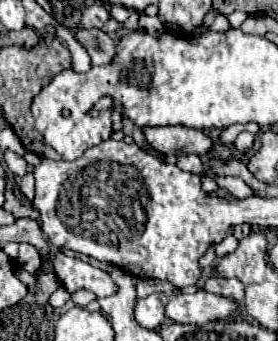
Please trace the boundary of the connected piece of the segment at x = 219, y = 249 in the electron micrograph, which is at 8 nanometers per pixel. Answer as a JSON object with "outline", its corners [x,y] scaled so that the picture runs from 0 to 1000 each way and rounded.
{"outline":[[[827,680],[827,692],[820,692],[813,704],[799,704],[799,710],[770,727],[770,739],[777,739],[777,751],[813,751],[813,745],[842,739],[849,721],[856,721],[856,704],[849,704],[849,698],[835,692],[835,680]]]}

